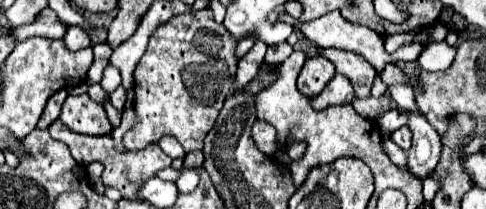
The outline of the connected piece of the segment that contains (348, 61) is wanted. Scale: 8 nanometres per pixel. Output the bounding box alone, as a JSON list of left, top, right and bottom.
[320,49,376,97]

